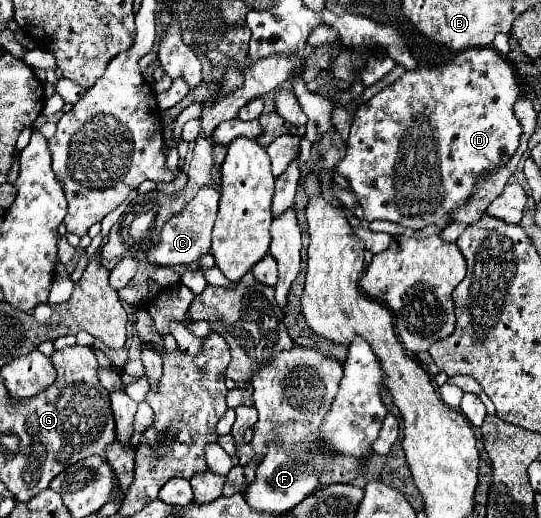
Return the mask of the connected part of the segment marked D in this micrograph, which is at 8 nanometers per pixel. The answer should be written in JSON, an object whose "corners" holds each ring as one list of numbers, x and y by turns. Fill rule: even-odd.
{"corners":[[470,48,470,50,460,52,448,64,428,66,424,62,418,62,416,70,406,70,404,76,398,78,394,84,380,90,366,104,360,104,356,114,354,114,350,136,346,140,346,156,338,162,338,172,350,182,350,188,356,194,356,198,358,198,362,210,364,210,364,218,368,222,372,222,372,220,390,220,390,222,396,222,400,226,416,228,416,230,420,230,420,228,424,228,428,224,436,224,440,228,446,228,450,224,450,212,454,208,458,208,462,202,466,202,470,198,470,194,474,192,474,180,480,174,506,164,512,158,514,150,518,148,518,138,520,138,522,128,520,128,520,122,516,120,514,110,512,110,516,98,518,98,518,82,516,82,516,76,514,76,514,70,512,70,510,62,504,60,494,48]]}

